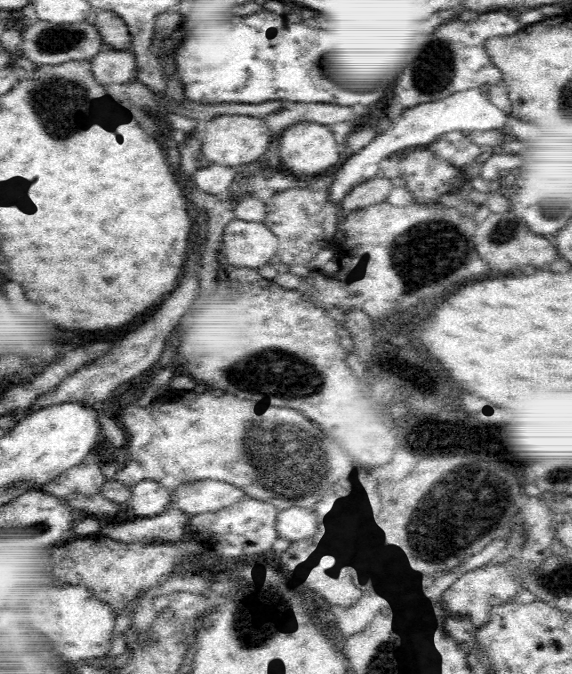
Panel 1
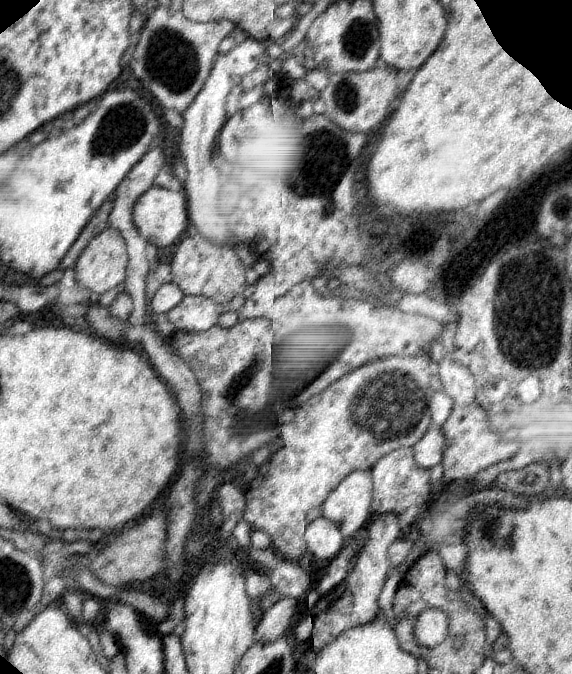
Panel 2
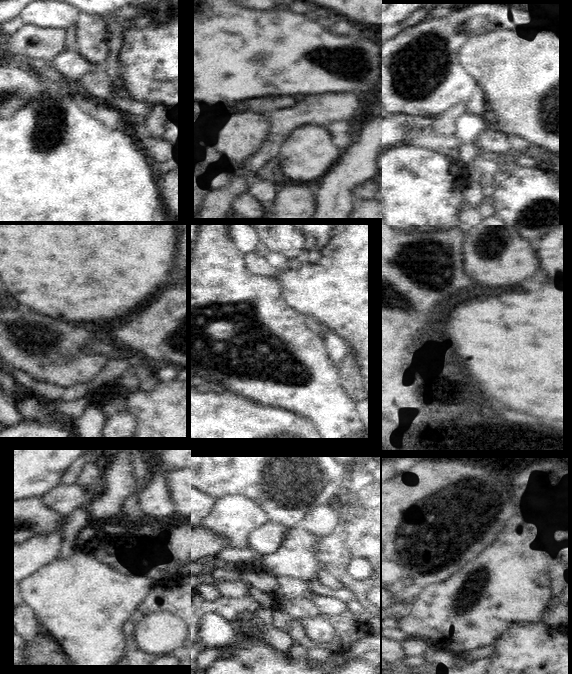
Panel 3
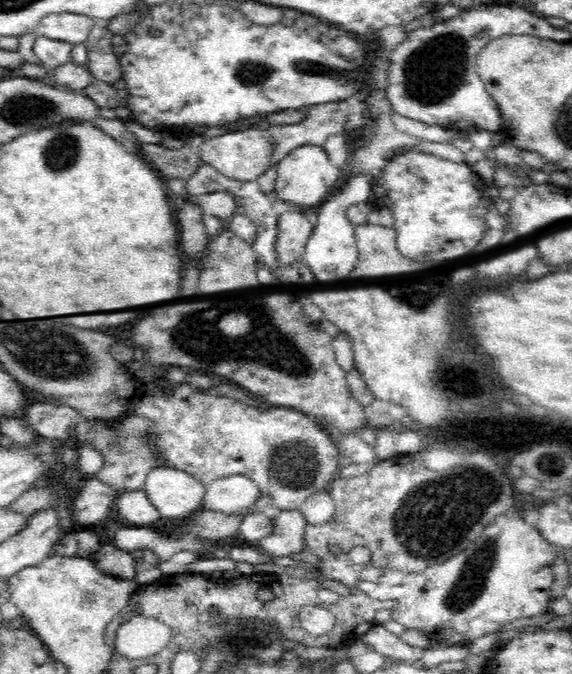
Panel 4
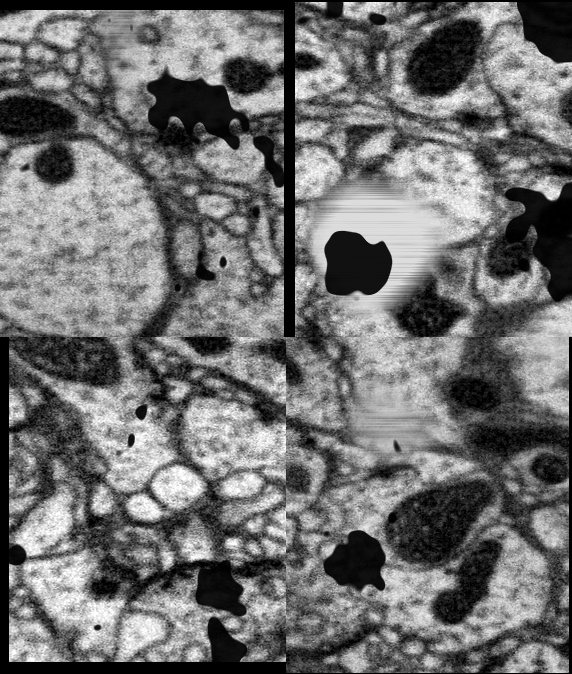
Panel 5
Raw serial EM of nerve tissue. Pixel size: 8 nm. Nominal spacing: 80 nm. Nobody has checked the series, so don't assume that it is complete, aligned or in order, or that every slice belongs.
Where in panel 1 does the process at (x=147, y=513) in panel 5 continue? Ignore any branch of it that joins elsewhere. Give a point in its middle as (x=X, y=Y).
(x=149, y=499)

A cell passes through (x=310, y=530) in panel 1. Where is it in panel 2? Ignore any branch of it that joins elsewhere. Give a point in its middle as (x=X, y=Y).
(x=429, y=451)

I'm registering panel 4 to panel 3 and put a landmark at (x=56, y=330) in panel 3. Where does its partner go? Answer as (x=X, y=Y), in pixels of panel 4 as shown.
(x=60, y=336)

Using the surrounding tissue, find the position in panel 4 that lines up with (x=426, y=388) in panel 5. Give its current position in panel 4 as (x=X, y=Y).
(x=426, y=376)

